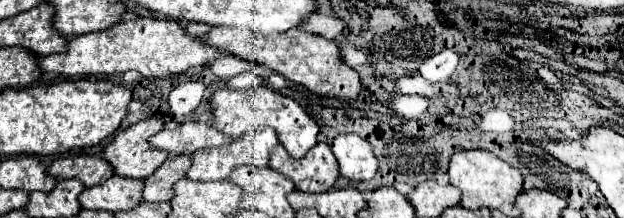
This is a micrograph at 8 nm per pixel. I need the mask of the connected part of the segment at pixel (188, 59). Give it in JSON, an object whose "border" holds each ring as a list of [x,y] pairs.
{"border":[[[136,18],[114,24],[108,30],[88,32],[84,36],[72,36],[68,50],[60,54],[40,56],[38,66],[42,72],[58,76],[86,76],[86,74],[116,74],[138,70],[146,78],[162,78],[166,74],[182,74],[190,66],[206,66],[206,62],[218,58],[222,52],[202,44],[198,38],[188,36],[184,28],[172,20],[160,18]]]}

